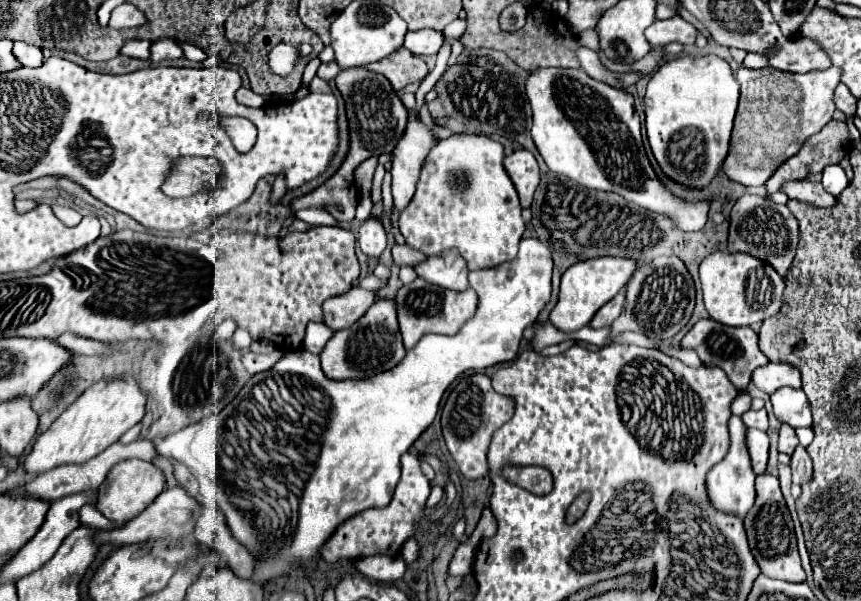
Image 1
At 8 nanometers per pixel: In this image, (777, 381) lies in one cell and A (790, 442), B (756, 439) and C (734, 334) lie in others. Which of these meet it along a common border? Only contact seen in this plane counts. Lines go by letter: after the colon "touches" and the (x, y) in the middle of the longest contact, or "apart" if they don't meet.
A: apart
B: apart
C: touches (757, 368)

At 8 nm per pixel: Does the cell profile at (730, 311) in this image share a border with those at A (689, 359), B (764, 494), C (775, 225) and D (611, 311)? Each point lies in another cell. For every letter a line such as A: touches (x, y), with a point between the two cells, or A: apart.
A: apart
B: apart
C: touches (758, 258)
D: apart

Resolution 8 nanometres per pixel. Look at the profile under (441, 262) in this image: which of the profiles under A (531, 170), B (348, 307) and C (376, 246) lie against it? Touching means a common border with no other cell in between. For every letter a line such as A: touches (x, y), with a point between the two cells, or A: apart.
A: apart
B: apart
C: apart

